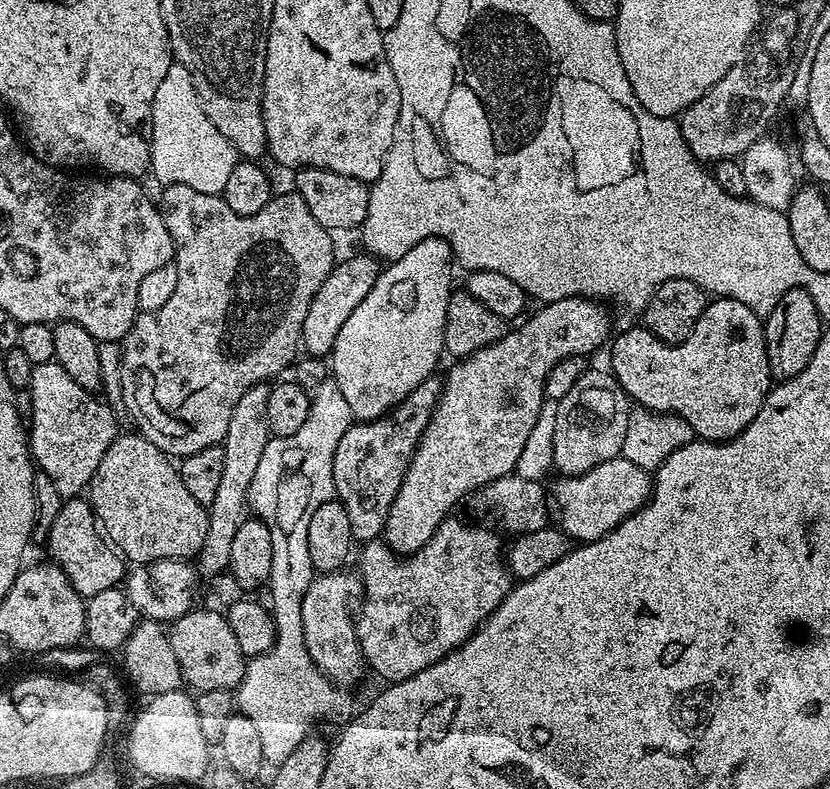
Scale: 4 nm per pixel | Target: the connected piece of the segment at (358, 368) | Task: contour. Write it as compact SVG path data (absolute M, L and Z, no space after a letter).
M440 237L418 242L414 250L406 250L402 258L391 261L381 271L378 282L358 302L358 310L346 318L346 326L338 330L338 338L330 353L330 376L342 390L353 417L357 421L376 420L385 412L402 403L422 381L437 371L436 363L445 355L444 331L446 330L446 306L453 291L452 247Z

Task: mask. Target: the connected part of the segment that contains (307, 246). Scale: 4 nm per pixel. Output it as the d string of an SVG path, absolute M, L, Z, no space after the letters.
M169 184L163 189L160 200L158 196L158 207L164 216L166 222L166 230L170 230L170 238L176 247L174 253L174 269L176 268L176 281L172 284L172 293L168 296L168 301L161 306L157 312L141 311L133 322L132 328L128 331L127 336L122 341L120 350L120 377L122 378L122 408L125 408L128 418L136 423L135 431L139 435L144 436L150 442L154 442L154 446L158 446L158 450L167 452L169 457L183 458L190 454L198 454L198 450L206 450L207 448L214 448L223 445L224 435L226 434L226 426L230 426L230 414L234 414L234 406L238 406L238 398L242 398L242 394L246 394L246 390L250 390L256 384L263 384L271 381L271 376L276 376L279 372L286 373L293 367L294 361L297 359L301 351L302 345L300 342L300 335L302 334L302 322L306 318L306 310L310 310L310 302L314 298L314 294L318 294L318 286L322 286L322 282L326 282L326 278L330 274L330 270L338 263L338 255L336 256L336 248L332 245L334 239L333 233L322 226L322 222L317 222L314 219L314 214L310 214L310 210L306 207L306 202L302 202L302 198L295 190L288 190L281 194L273 195L270 202L266 202L266 206L262 206L262 210L258 210L258 214L250 214L243 216L242 214L234 214L234 210L230 210L230 206L226 206L223 195L215 196L214 194L202 194L202 190L193 190L190 186L182 186L181 184Z

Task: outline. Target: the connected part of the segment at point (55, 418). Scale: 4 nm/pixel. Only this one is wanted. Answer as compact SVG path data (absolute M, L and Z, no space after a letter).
M55 362L33 367L30 391L34 410L27 433L35 467L54 482L60 496L79 497L92 483L102 454L110 450L117 438L116 416L112 413L115 411L99 395L82 390L82 386Z

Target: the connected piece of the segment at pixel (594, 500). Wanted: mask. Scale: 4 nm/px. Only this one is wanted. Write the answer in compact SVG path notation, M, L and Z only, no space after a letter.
M623 454L610 458L577 476L560 476L557 481L552 490L550 488L550 496L554 501L555 511L557 513L560 511L558 527L573 542L600 540L608 532L613 532L623 520L630 518L638 509L648 503L654 483L649 469L634 466L634 462L630 462Z

